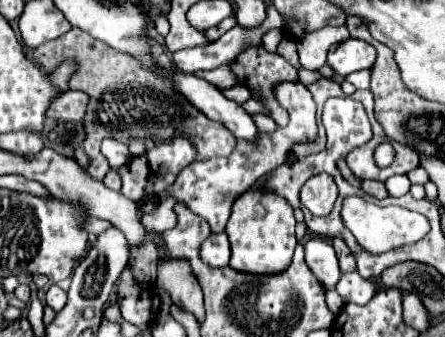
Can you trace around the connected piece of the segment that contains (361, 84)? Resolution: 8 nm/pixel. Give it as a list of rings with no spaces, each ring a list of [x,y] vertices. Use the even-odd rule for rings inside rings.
[[[359,71],[359,73],[347,75],[345,81],[353,83],[357,89],[367,89],[369,87],[369,77],[371,77],[371,71]]]

